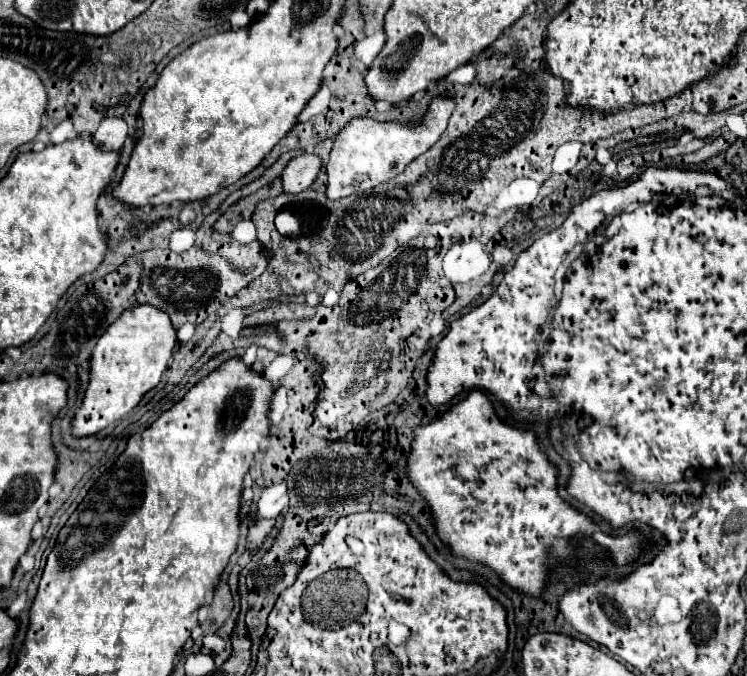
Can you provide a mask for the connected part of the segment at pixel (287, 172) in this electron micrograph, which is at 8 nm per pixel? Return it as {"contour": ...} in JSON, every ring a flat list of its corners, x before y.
{"contour":[[302,153,298,157,294,157,286,169,282,171,282,189,284,193,302,193,306,191,316,175,320,173,320,157,318,155,310,155,310,153]]}

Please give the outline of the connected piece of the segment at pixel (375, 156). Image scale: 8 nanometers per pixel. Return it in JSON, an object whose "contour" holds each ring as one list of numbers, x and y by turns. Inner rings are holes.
{"contour":[[436,97,430,103,430,111,424,121,416,127,402,125,402,123,378,123,368,117,352,119,336,137,334,149,326,163,326,197,328,199,342,199,352,193,364,193,374,189,380,183,400,175,410,161,420,157,422,153,432,147,434,141,444,133,448,119,452,115,454,101,448,97]]}

